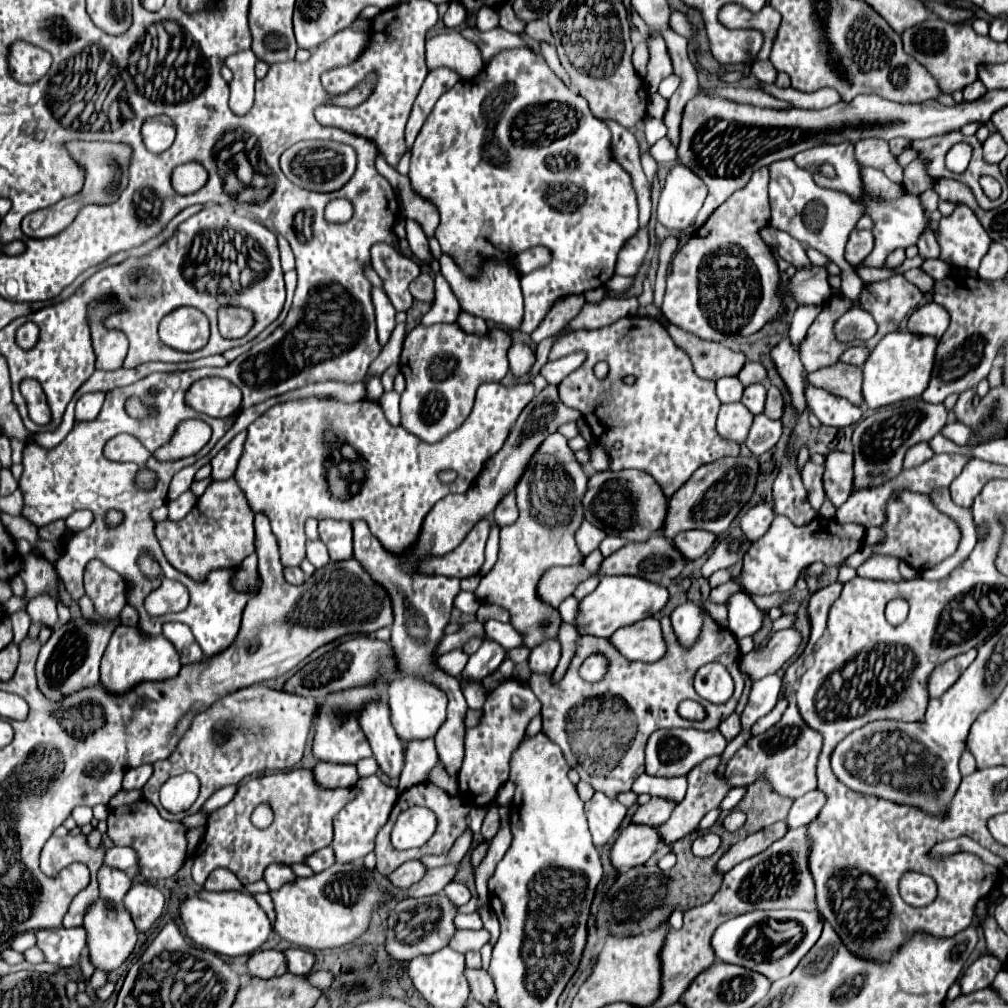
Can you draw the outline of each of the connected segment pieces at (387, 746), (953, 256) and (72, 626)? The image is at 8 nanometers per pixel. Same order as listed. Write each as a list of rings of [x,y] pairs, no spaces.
[[[386,699],[366,703],[366,707],[362,707],[362,711],[360,711],[358,723],[370,741],[374,759],[378,761],[380,769],[388,777],[398,777],[404,767],[402,741],[398,739],[392,723],[390,723],[390,707],[388,707]]]
[[[962,205],[956,207],[954,215],[940,221],[936,237],[942,249],[940,259],[950,267],[968,271],[978,271],[978,263],[992,243],[976,215]]]
[[[76,617],[54,629],[52,637],[44,643],[36,663],[38,687],[42,689],[42,693],[52,701],[60,701],[64,695],[96,685],[100,681],[100,659],[104,655],[104,649],[108,645],[114,627],[118,625],[120,625],[120,617],[114,619]]]

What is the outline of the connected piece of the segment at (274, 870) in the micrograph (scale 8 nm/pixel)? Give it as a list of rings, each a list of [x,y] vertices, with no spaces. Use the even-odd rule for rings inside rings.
[[[278,863],[270,865],[270,867],[266,869],[266,875],[264,875],[264,881],[268,883],[270,891],[280,889],[282,885],[292,883],[294,879],[296,879],[296,875],[294,875],[292,867],[288,867],[288,865],[278,865]]]

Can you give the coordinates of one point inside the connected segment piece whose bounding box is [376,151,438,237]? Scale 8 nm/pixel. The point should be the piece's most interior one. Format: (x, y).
(413, 206)

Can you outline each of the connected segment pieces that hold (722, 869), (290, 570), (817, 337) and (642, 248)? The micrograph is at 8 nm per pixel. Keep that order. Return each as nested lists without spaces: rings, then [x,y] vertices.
[[[778,821],[778,823],[770,825],[770,827],[760,829],[758,833],[748,835],[744,841],[738,841],[736,845],[732,845],[732,847],[720,857],[720,861],[716,863],[716,871],[718,871],[720,875],[728,873],[736,863],[740,863],[740,861],[744,861],[744,859],[750,859],[750,857],[754,857],[754,855],[758,855],[758,853],[762,853],[766,847],[770,847],[774,841],[778,841],[784,833],[786,833],[786,823]]]
[[[286,567],[284,569],[284,579],[292,585],[302,585],[304,583],[304,573],[300,567]]]
[[[842,293],[830,295],[822,305],[820,315],[810,325],[806,337],[800,343],[800,359],[806,371],[818,371],[820,367],[834,365],[838,357],[852,345],[842,343],[834,335],[834,323],[852,307],[852,301],[846,299]]]
[[[640,229],[636,237],[631,237],[618,255],[615,274],[630,277],[640,269],[640,263],[648,251],[648,229]]]

